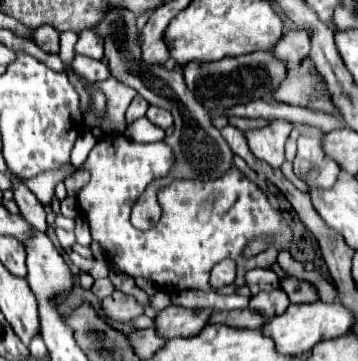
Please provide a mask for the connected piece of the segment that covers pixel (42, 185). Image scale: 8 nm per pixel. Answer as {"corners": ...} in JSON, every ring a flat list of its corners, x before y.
{"corners":[[67,167,67,169,61,169,61,171,47,171,47,173,41,173,37,175,35,179,31,181,23,181,27,187,31,187,31,191,37,195,37,199,43,203,43,205,51,205,53,201,53,189,55,189,55,183,63,181,69,173,73,173,75,167]]}

